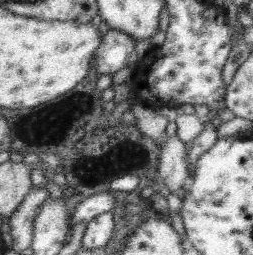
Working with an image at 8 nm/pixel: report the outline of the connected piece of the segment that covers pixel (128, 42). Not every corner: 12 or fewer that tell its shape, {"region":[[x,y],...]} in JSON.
{"region":[[109,29],[94,59],[98,76],[135,59],[136,40]]}

